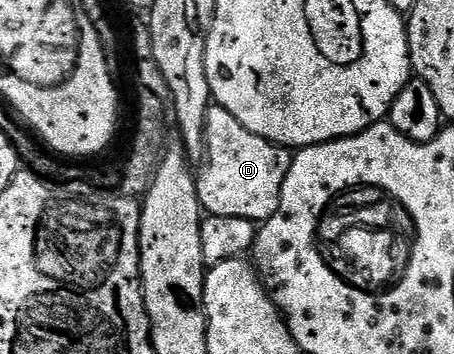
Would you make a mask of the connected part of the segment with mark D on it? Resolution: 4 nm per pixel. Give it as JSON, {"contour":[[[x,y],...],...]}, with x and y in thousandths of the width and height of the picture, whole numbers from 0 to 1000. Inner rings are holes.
{"contour":[[[476,288],[463,291],[452,359],[452,477],[432,500],[445,590],[465,610],[544,616],[559,627],[597,619],[606,593],[615,593],[623,514],[645,444],[639,421],[570,390],[570,379],[553,379],[509,311],[485,305]]]}

